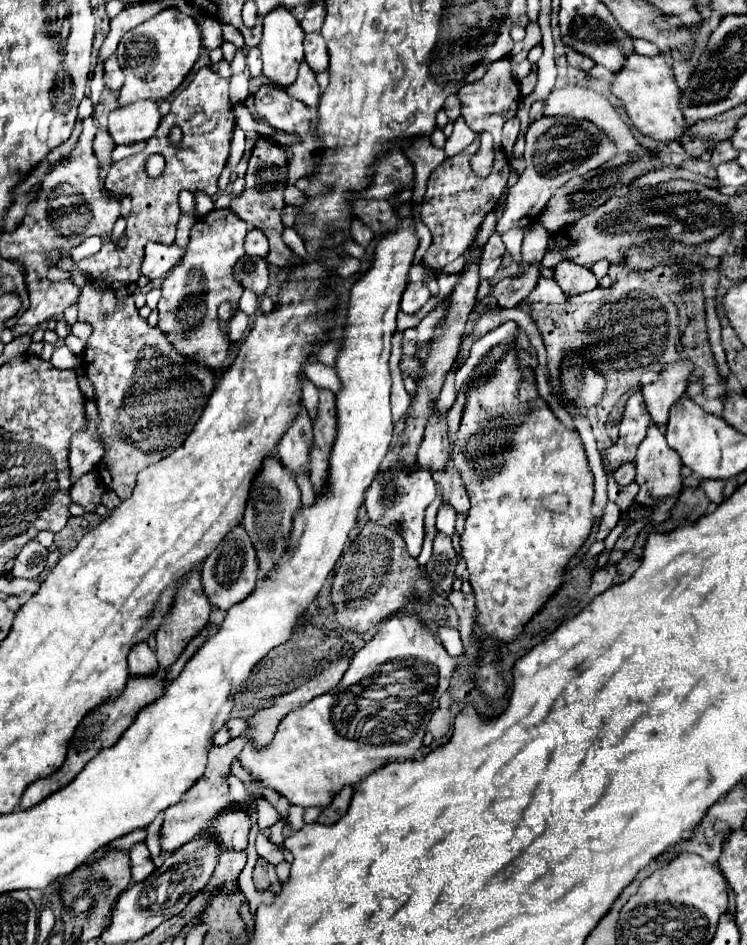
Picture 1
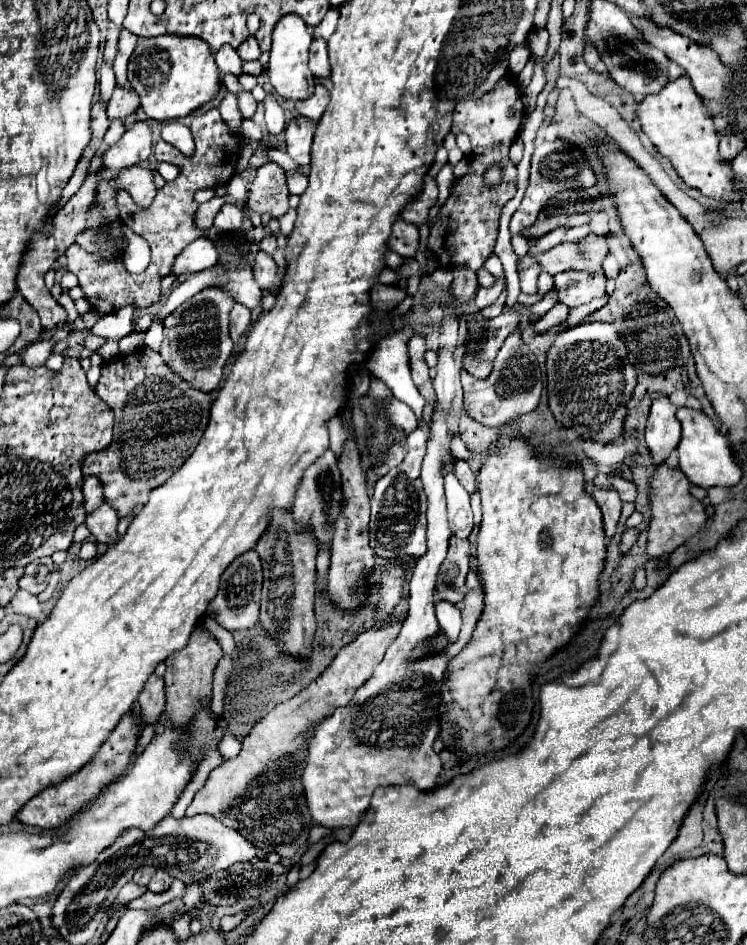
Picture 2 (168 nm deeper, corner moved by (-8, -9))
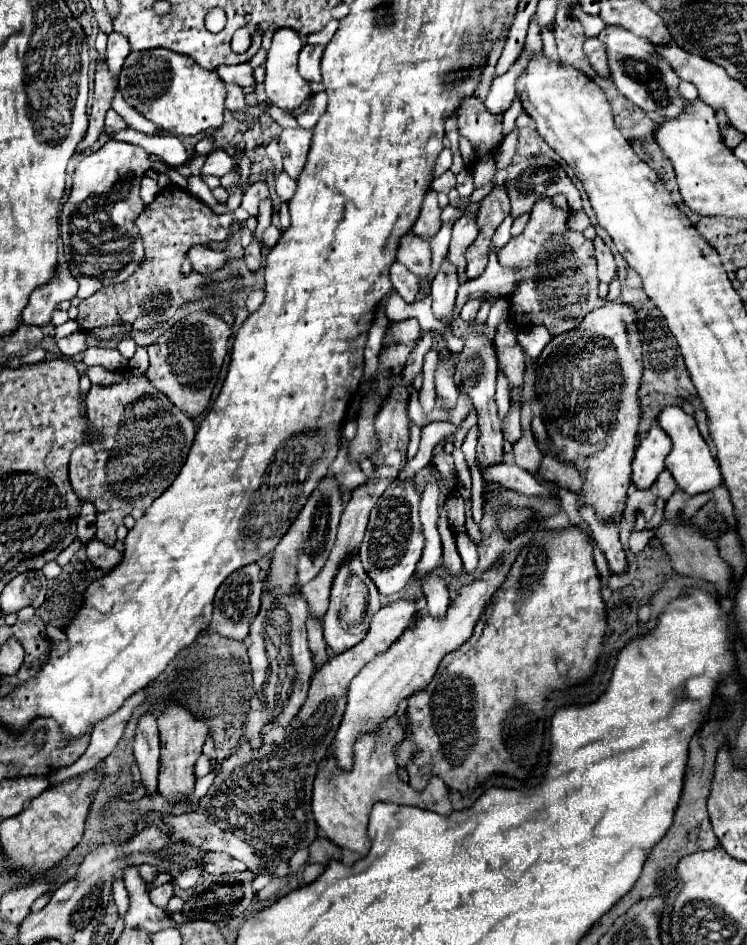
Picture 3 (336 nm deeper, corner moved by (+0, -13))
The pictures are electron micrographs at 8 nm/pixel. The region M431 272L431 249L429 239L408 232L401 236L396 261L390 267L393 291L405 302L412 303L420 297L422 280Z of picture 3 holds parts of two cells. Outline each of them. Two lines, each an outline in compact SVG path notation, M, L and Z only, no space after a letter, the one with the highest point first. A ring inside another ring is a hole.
M408 232L401 236L396 261L412 272L412 274L425 280L431 272L431 249L429 239L416 236L413 232Z
M395 261L390 267L389 274L393 284L393 291L398 292L405 302L412 303L420 297L422 280L412 274L406 266Z

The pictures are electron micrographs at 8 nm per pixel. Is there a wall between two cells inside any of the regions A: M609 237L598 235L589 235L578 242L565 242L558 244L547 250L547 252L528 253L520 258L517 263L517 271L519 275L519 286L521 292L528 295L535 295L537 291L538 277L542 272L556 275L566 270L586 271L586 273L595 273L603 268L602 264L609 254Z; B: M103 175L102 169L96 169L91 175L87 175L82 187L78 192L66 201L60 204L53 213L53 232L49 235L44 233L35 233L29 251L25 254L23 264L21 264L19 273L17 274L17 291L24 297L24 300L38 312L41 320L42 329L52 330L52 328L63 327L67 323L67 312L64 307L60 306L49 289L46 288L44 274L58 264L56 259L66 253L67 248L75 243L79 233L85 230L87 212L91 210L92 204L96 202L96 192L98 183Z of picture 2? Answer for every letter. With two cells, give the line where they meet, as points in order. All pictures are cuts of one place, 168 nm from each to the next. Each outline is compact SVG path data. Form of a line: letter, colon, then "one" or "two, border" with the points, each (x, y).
A: one
B: one

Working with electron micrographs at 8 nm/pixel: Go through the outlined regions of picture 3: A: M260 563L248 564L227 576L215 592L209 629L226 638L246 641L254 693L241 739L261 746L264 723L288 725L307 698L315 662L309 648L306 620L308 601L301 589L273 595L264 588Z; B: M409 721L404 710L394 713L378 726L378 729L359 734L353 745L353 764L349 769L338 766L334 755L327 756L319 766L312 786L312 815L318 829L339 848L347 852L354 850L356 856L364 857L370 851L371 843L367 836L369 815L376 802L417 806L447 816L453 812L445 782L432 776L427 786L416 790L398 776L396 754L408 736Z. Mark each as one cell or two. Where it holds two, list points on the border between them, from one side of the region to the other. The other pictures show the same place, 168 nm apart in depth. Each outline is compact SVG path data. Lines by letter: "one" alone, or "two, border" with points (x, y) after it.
A: two, border (264, 588), (260, 594), (259, 610), (249, 625), (246, 640)
B: one

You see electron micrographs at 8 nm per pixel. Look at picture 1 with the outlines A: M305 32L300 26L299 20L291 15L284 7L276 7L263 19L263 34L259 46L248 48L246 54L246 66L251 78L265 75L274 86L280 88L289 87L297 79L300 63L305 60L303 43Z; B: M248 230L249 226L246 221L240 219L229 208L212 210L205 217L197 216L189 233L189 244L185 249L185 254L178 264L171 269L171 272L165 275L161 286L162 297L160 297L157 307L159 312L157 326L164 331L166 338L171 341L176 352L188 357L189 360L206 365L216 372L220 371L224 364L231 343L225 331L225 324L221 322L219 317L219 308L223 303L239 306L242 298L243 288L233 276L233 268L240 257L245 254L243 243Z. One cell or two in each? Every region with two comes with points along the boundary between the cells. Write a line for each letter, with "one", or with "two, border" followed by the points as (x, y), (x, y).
A: two, border (259, 46), (261, 60), (262, 73)
B: one

